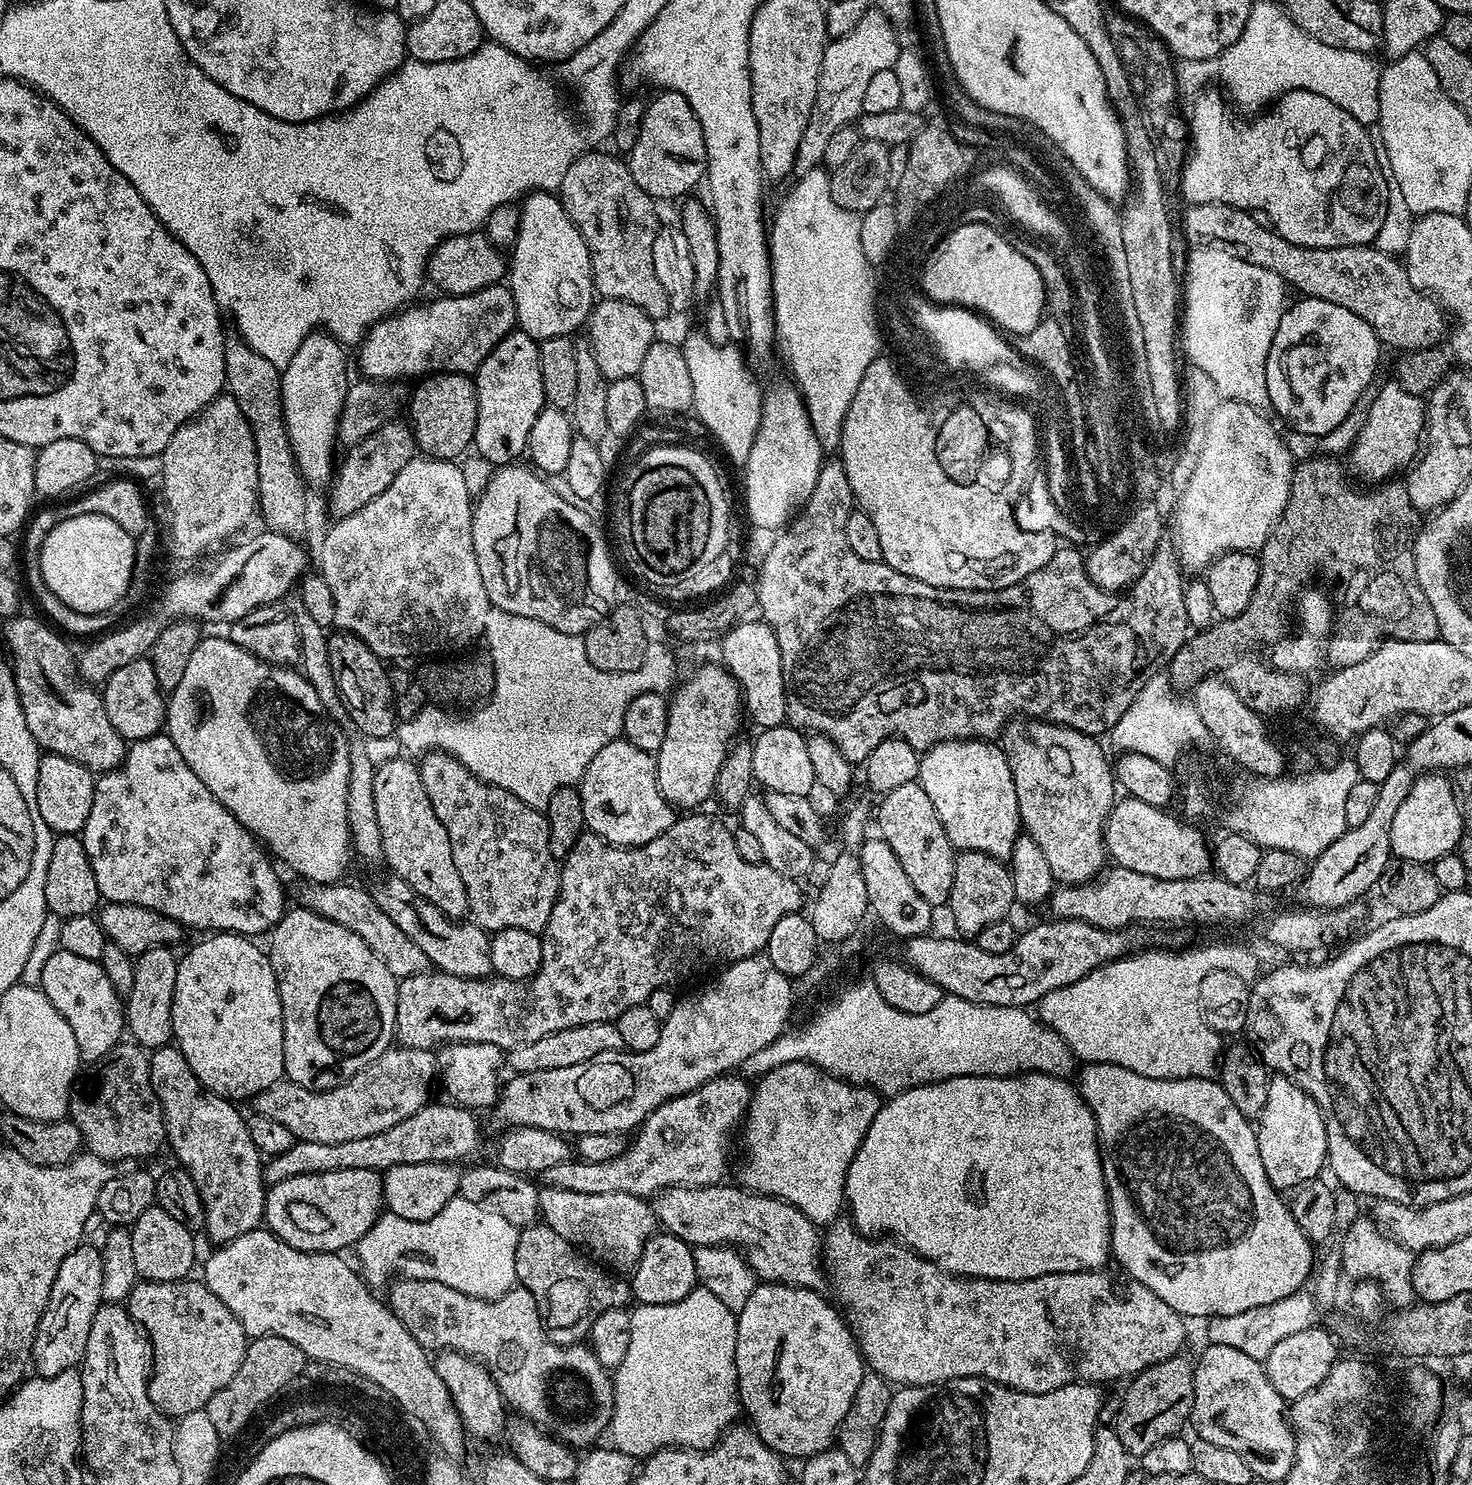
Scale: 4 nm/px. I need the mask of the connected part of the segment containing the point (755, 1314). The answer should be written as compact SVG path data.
M767 1282L757 1283L749 1301L743 1309L738 1312L736 1329L738 1330L738 1340L736 1348L736 1373L738 1374L738 1387L740 1390L740 1402L743 1411L748 1412L751 1427L762 1438L762 1442L779 1454L781 1458L788 1456L800 1456L807 1458L824 1452L827 1448L833 1447L837 1439L842 1422L854 1402L854 1396L858 1394L858 1386L862 1386L862 1378L866 1374L864 1357L861 1356L859 1348L856 1346L856 1338L852 1335L852 1329L848 1327L845 1317L840 1316L820 1297L819 1291L811 1288L798 1288L794 1284L770 1284Z

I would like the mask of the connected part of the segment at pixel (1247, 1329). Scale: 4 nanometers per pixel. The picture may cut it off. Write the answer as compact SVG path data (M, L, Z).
M1301 1290L1282 1298L1278 1302L1270 1302L1266 1306L1254 1306L1254 1310L1242 1310L1242 1314L1211 1317L1207 1321L1209 1336L1207 1339L1218 1346L1230 1346L1234 1350L1242 1350L1242 1354L1250 1354L1250 1358L1262 1362L1270 1354L1270 1350L1274 1350L1274 1346L1278 1346L1278 1342L1282 1342L1282 1338L1290 1338L1290 1334L1298 1334L1300 1330L1313 1327L1317 1323L1316 1312L1318 1313L1318 1305L1313 1293L1308 1290Z

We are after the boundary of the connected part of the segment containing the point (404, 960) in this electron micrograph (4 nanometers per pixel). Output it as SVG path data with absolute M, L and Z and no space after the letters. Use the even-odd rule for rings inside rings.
M349 882L313 885L312 896L306 900L307 907L320 916L338 922L348 930L353 930L376 954L387 962L387 968L398 980L425 972L430 963L421 949L396 926L390 916L373 900L372 892L352 886Z

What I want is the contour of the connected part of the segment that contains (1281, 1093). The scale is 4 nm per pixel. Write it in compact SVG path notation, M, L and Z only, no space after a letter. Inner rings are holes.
M1279 1074L1273 1075L1268 1081L1266 1090L1266 1106L1258 1118L1258 1154L1262 1154L1262 1166L1266 1170L1266 1178L1278 1190L1295 1190L1309 1182L1315 1181L1320 1171L1325 1171L1328 1158L1328 1125L1320 1113L1320 1107L1292 1080Z

